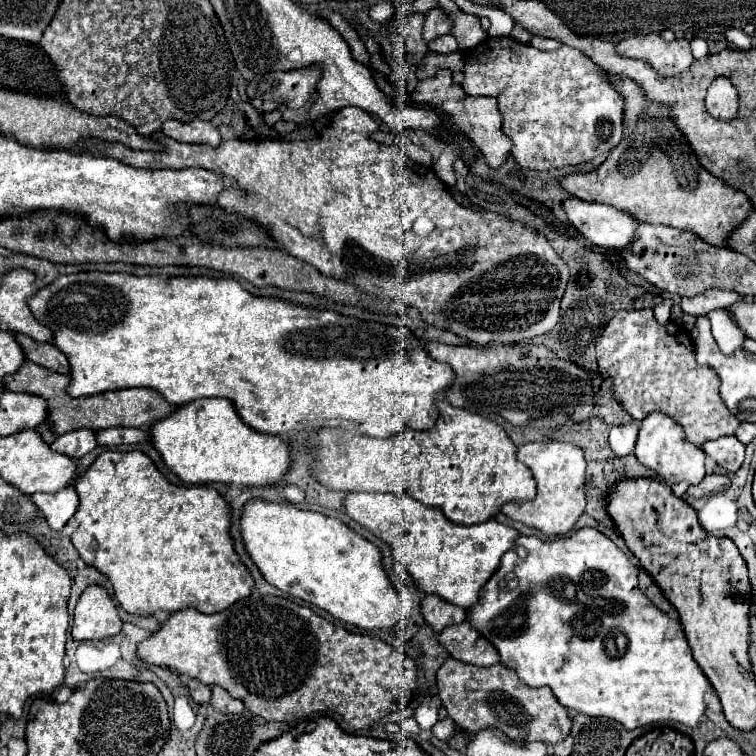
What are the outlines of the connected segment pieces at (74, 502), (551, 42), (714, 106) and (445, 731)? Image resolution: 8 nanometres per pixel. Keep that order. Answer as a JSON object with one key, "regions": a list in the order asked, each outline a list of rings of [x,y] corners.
{"regions":[[[[73,485],[57,491],[57,493],[33,493],[31,501],[45,515],[45,519],[53,531],[61,531],[63,525],[73,517],[73,513],[79,507],[79,499],[77,499]]],[[[531,37],[531,41],[529,41],[533,47],[537,47],[537,49],[541,49],[541,51],[553,51],[553,49],[557,49],[557,47],[561,47],[561,43],[557,41],[557,39],[547,39],[547,37]]],[[[713,81],[705,98],[705,106],[716,119],[732,119],[737,113],[737,91],[731,81]]],[[[449,717],[443,719],[443,721],[437,721],[435,727],[431,727],[431,733],[433,733],[437,739],[447,741],[449,737],[455,735],[455,723],[453,723]]]]}

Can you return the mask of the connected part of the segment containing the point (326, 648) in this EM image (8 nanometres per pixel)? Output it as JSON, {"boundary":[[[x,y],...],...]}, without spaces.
{"boundary":[[[251,591],[247,599],[213,615],[199,613],[197,609],[169,613],[167,621],[161,623],[149,639],[137,645],[137,657],[149,665],[173,669],[205,685],[221,685],[231,697],[241,699],[253,715],[281,723],[297,723],[311,715],[335,713],[353,729],[369,729],[375,719],[407,705],[417,689],[415,661],[385,641],[363,633],[351,633],[315,615],[305,605],[277,595],[259,595],[257,591]]]}

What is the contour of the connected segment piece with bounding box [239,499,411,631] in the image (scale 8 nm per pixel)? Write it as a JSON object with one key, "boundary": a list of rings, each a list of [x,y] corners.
{"boundary":[[[251,499],[243,507],[239,531],[245,551],[269,585],[313,603],[345,623],[367,631],[391,629],[411,613],[411,603],[403,601],[389,583],[379,549],[335,517],[297,509],[291,503]]]}

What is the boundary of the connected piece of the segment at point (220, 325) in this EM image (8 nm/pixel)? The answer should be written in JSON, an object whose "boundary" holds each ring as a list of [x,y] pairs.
{"boundary":[[[87,271],[87,273],[73,273],[73,275],[61,275],[61,277],[57,277],[57,279],[55,279],[55,281],[53,281],[53,283],[49,283],[49,285],[45,285],[45,287],[43,287],[43,289],[39,289],[39,291],[37,291],[37,295],[33,295],[33,297],[31,297],[31,299],[29,299],[29,309],[31,309],[31,311],[33,311],[33,313],[35,313],[35,319],[37,319],[37,321],[39,321],[39,323],[45,323],[45,325],[47,325],[47,327],[49,327],[49,329],[51,329],[51,331],[53,331],[53,345],[55,345],[55,347],[57,347],[57,349],[59,349],[59,351],[61,351],[61,353],[65,353],[65,357],[67,357],[67,359],[69,359],[69,367],[71,367],[71,371],[69,371],[69,377],[71,377],[71,383],[69,383],[69,387],[67,387],[67,393],[69,393],[69,395],[71,395],[71,397],[87,397],[87,395],[95,395],[95,393],[105,393],[105,391],[113,391],[113,389],[129,389],[129,387],[147,387],[147,389],[153,389],[153,391],[159,391],[159,393],[161,393],[161,395],[163,395],[163,397],[165,397],[165,399],[167,399],[167,401],[169,401],[169,403],[171,403],[171,405],[183,405],[183,403],[189,403],[189,401],[195,401],[195,399],[201,399],[201,397],[225,397],[225,399],[229,399],[229,401],[231,401],[231,403],[233,403],[233,405],[235,405],[235,409],[237,409],[237,413],[239,413],[239,417],[241,417],[241,421],[243,421],[243,423],[245,423],[245,425],[249,425],[249,427],[251,427],[251,429],[255,429],[255,431],[257,431],[257,433],[267,433],[267,435],[285,435],[285,433],[289,433],[289,431],[293,431],[293,429],[295,429],[295,431],[303,431],[303,429],[317,429],[317,431],[319,431],[319,429],[349,429],[349,431],[357,431],[357,433],[365,433],[365,435],[371,435],[371,437],[389,437],[389,436],[391,436],[391,435],[394,435],[394,434],[399,434],[399,433],[402,433],[402,432],[403,432],[403,431],[407,431],[407,429],[411,429],[411,431],[416,431],[416,430],[412,430],[412,429],[419,429],[419,431],[425,431],[425,429],[431,429],[431,423],[433,423],[433,421],[435,421],[435,419],[437,419],[437,409],[435,409],[435,405],[433,405],[433,403],[435,403],[435,399],[437,399],[437,397],[443,397],[443,393],[445,393],[445,389],[447,389],[447,387],[451,387],[451,383],[453,383],[453,379],[455,379],[455,375],[453,375],[453,371],[451,371],[451,367],[449,367],[449,365],[445,365],[445,363],[437,363],[437,361],[433,361],[433,359],[431,359],[431,357],[429,357],[429,355],[427,355],[427,353],[425,353],[425,349],[423,349],[423,347],[421,347],[421,345],[419,345],[419,339],[417,339],[417,337],[413,337],[413,333],[411,333],[411,331],[409,331],[409,329],[401,329],[401,327],[389,327],[389,325],[381,325],[381,323],[373,323],[373,321],[369,321],[369,323],[365,323],[365,321],[359,321],[359,319],[351,319],[351,317],[343,317],[343,315],[337,315],[337,313],[333,313],[333,311],[315,311],[315,309],[309,309],[309,307],[301,307],[301,305],[293,305],[293,303],[287,303],[287,301],[281,301],[281,299],[269,299],[269,297],[253,297],[253,295],[251,295],[251,293],[247,293],[247,291],[245,291],[245,289],[243,289],[243,287],[241,287],[241,285],[239,285],[239,283],[237,283],[237,281],[235,281],[235,279],[211,279],[211,277],[157,277],[157,275],[151,275],[151,277],[137,277],[137,275],[127,275],[127,273],[101,273],[101,271]]]}

